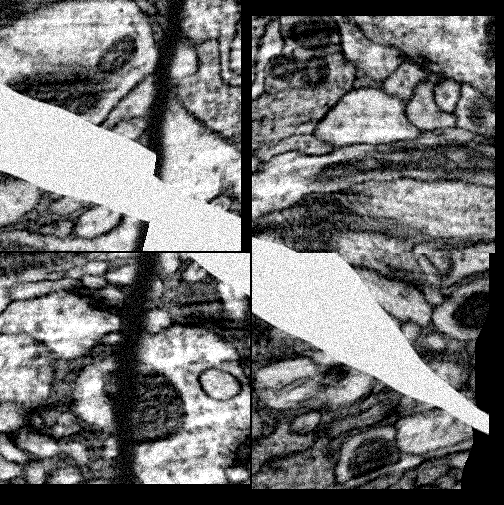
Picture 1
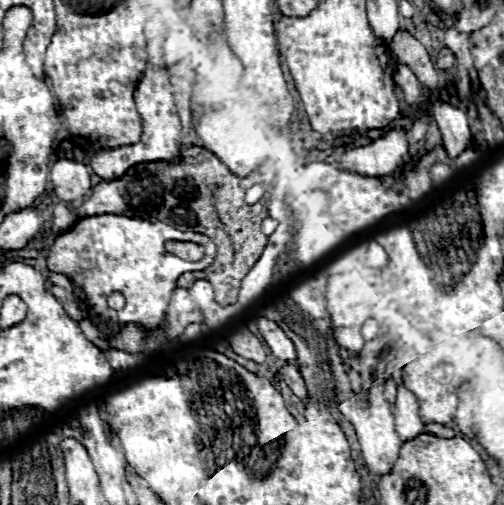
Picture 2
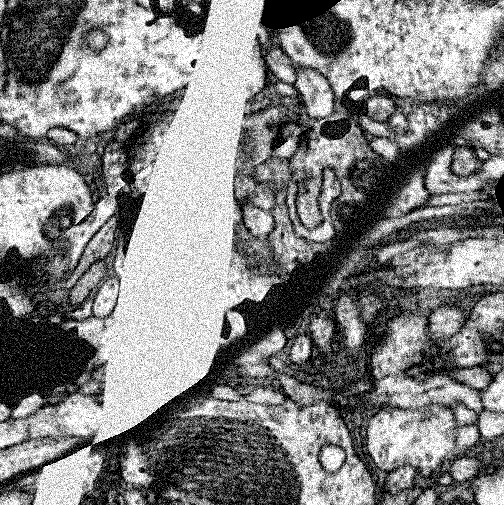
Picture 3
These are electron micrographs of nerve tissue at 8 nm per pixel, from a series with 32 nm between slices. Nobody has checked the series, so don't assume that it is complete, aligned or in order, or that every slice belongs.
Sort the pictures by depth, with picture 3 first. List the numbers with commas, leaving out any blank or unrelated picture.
3, 1, 2

